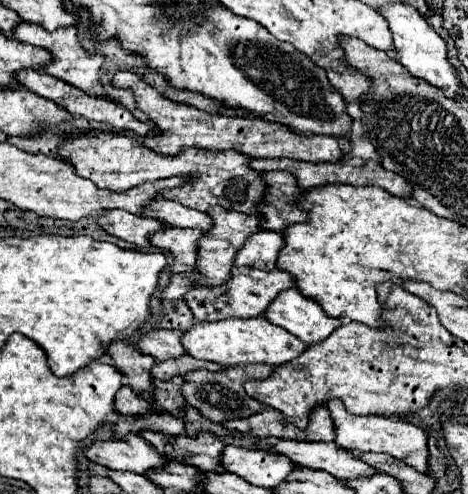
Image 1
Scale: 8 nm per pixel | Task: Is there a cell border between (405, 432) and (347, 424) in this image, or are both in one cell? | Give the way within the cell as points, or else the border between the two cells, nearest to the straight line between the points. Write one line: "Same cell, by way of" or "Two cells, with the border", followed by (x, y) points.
Same cell, by way of (398, 440)

